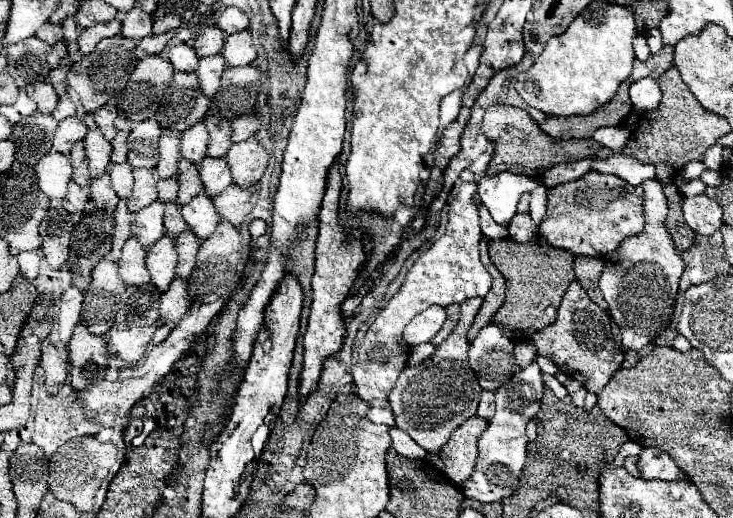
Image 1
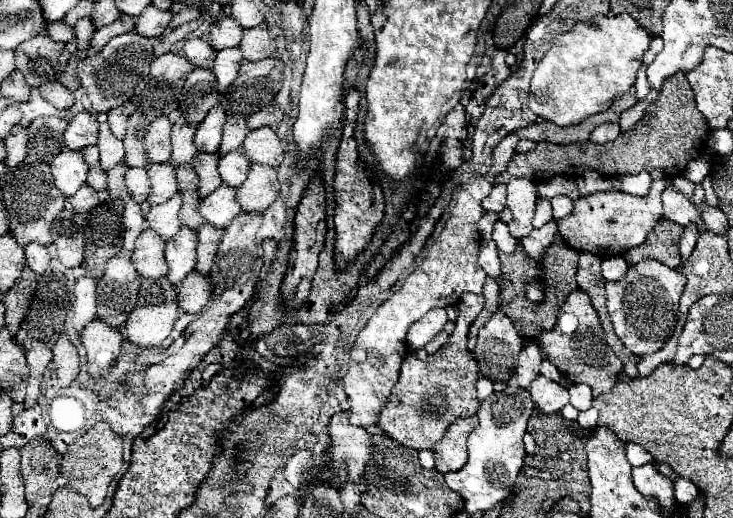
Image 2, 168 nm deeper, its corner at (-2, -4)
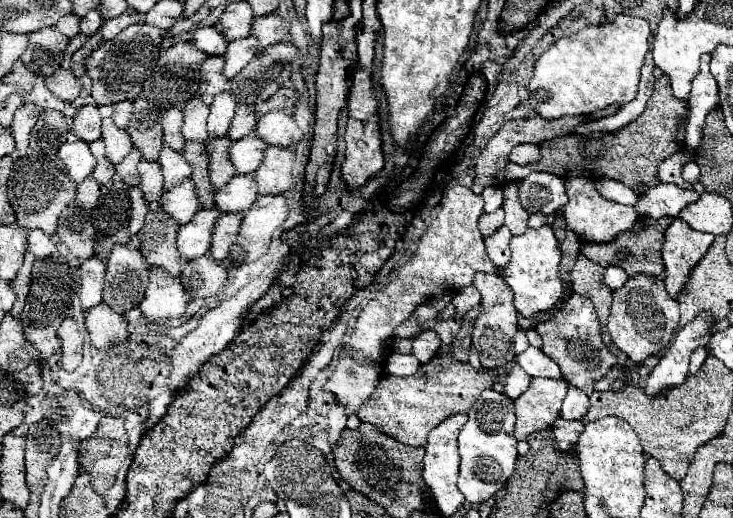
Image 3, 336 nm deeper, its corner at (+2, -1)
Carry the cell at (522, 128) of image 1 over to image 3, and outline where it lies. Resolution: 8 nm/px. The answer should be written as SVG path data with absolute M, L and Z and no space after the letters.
M661 75L655 81L655 91L647 101L645 111L631 121L629 125L621 127L615 133L593 133L593 135L569 135L551 139L539 145L541 161L529 165L515 165L509 163L505 169L507 181L525 179L533 171L551 171L561 177L587 177L597 181L601 177L611 177L625 183L631 189L639 185L657 185L657 165L685 149L685 127L689 117L689 103L677 99L671 91L667 75Z

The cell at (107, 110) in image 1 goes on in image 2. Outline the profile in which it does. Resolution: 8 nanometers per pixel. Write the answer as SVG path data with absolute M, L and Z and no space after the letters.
M117 106L117 108L113 108L111 112L109 112L109 126L111 126L111 132L117 136L117 138L125 138L125 134L127 134L127 120L129 120L129 116L131 116L131 108L129 106Z

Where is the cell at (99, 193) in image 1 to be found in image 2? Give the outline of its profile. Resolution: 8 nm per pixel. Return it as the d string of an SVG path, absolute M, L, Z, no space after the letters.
M121 162L121 164L117 164L115 168L111 168L107 172L107 178L109 178L107 190L109 190L111 198L125 198L125 196L129 196L129 190L125 186L125 170L127 170L127 164Z

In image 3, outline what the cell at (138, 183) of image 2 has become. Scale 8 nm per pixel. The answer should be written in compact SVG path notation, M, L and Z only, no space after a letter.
M139 161L137 165L139 177L141 177L141 191L143 191L143 199L147 203L157 203L159 197L163 195L163 175L159 171L159 163L149 163L149 161Z

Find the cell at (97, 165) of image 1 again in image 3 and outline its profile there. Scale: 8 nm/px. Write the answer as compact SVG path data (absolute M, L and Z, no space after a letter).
M103 119L101 139L105 143L105 155L113 165L121 163L125 159L125 155L129 155L129 151L133 149L129 135L123 129L117 129L113 119Z

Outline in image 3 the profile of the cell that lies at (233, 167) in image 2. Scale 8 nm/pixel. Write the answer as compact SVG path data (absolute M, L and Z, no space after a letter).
M251 133L229 147L229 159L239 175L247 175L253 173L255 167L259 167L265 149L267 145L261 143L261 139Z

